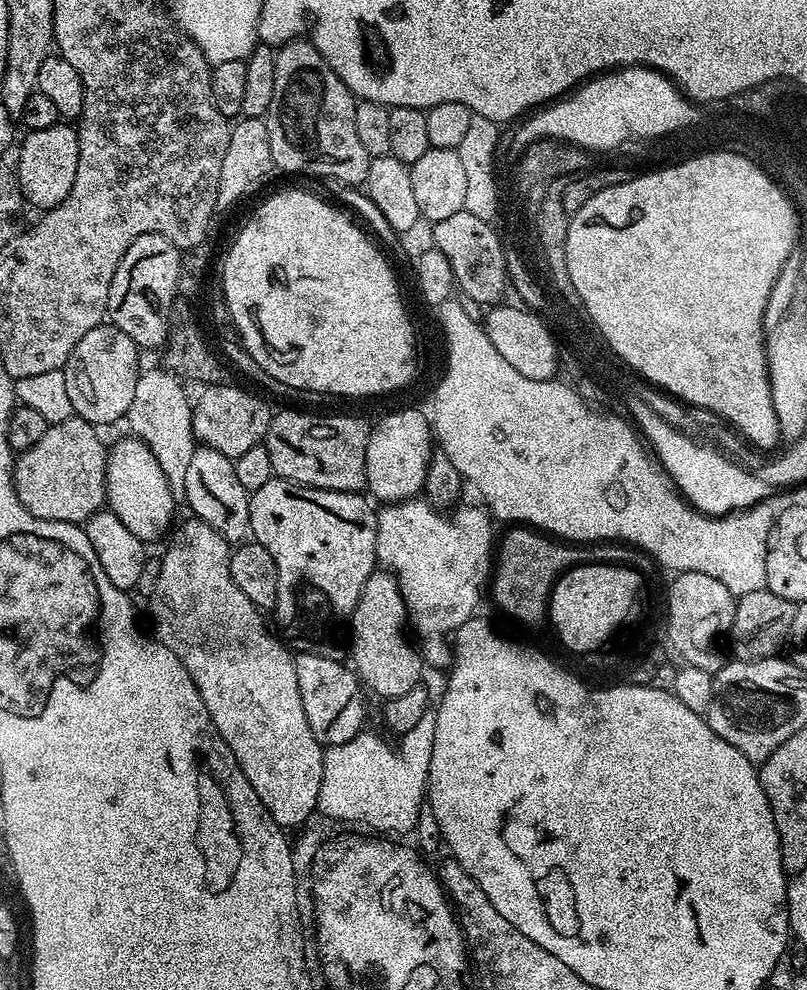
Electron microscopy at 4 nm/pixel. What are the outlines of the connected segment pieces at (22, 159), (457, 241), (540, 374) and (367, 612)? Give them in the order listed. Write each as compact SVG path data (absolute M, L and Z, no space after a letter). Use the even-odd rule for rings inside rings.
M61 122L50 126L46 130L34 130L25 135L25 140L21 139L18 144L20 157L15 157L14 167L16 177L20 180L20 189L25 201L32 204L39 210L56 208L70 194L70 186L74 186L74 174L78 174L78 138L75 127L71 123Z
M465 211L450 214L450 218L442 218L431 225L431 243L451 262L455 287L485 306L495 305L501 299L499 296L504 287L507 289L510 284L503 246L500 245L501 233L492 227L489 221L474 218L474 214Z
M503 304L489 307L482 323L494 350L498 350L498 354L502 354L502 358L506 358L506 362L526 378L553 379L557 375L556 368L558 372L558 340L552 328L527 307L511 308Z
M377 570L362 586L356 608L350 617L352 624L351 667L360 677L363 687L369 693L377 692L380 698L406 694L416 684L421 683L422 661L413 641L404 637L406 613L404 599L396 578L387 570Z

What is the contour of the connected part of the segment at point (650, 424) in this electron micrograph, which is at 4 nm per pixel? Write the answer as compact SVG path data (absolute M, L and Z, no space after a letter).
M636 398L633 402L632 416L635 427L642 433L655 459L666 469L668 477L676 485L681 496L696 511L715 517L726 516L753 508L756 504L769 499L770 489L766 482L762 482L759 474L755 471L748 472L747 467L740 467L728 461L715 447L707 448L706 445L691 440L684 433L686 431L669 425L648 404L644 403L643 399Z

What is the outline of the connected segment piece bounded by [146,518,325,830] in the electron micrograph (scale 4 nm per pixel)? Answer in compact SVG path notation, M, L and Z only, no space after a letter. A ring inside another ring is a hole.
M197 518L189 519L180 529L177 530L176 528L171 533L171 536L173 535L172 541L169 542L168 549L165 550L164 554L162 553L159 557L161 574L158 575L157 580L158 592L153 592L152 596L147 597L146 600L148 616L152 619L151 635L162 646L166 646L166 650L173 652L178 658L178 662L182 662L182 666L186 666L186 674L190 674L190 678L194 680L194 686L198 688L198 694L202 694L202 702L206 702L206 710L214 722L217 734L224 739L226 746L230 746L230 754L234 754L242 774L246 774L246 782L250 782L254 794L258 794L264 811L268 812L270 818L274 818L274 822L280 825L281 828L285 830L299 829L317 811L316 803L318 802L318 790L322 786L322 766L324 765L325 749L318 742L318 738L314 738L313 732L310 731L310 722L306 722L306 710L302 710L302 694L298 694L298 674L294 674L293 653L291 651L288 653L283 648L285 645L275 635L272 637L268 633L268 628L264 625L263 618L260 617L263 616L261 609L256 608L254 602L250 602L250 598L246 598L245 594L242 594L238 586L235 585L234 580L232 580L230 574L230 544L224 540L223 534L219 533L218 530L212 529L202 520Z

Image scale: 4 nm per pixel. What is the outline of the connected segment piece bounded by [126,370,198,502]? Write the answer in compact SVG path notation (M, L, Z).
M141 371L138 386L134 386L134 402L130 402L126 424L132 427L131 435L141 440L153 452L162 473L166 476L174 500L180 502L185 499L186 468L198 441L192 434L192 404L190 396L188 400L187 394L184 393L184 384L172 372L161 371Z

